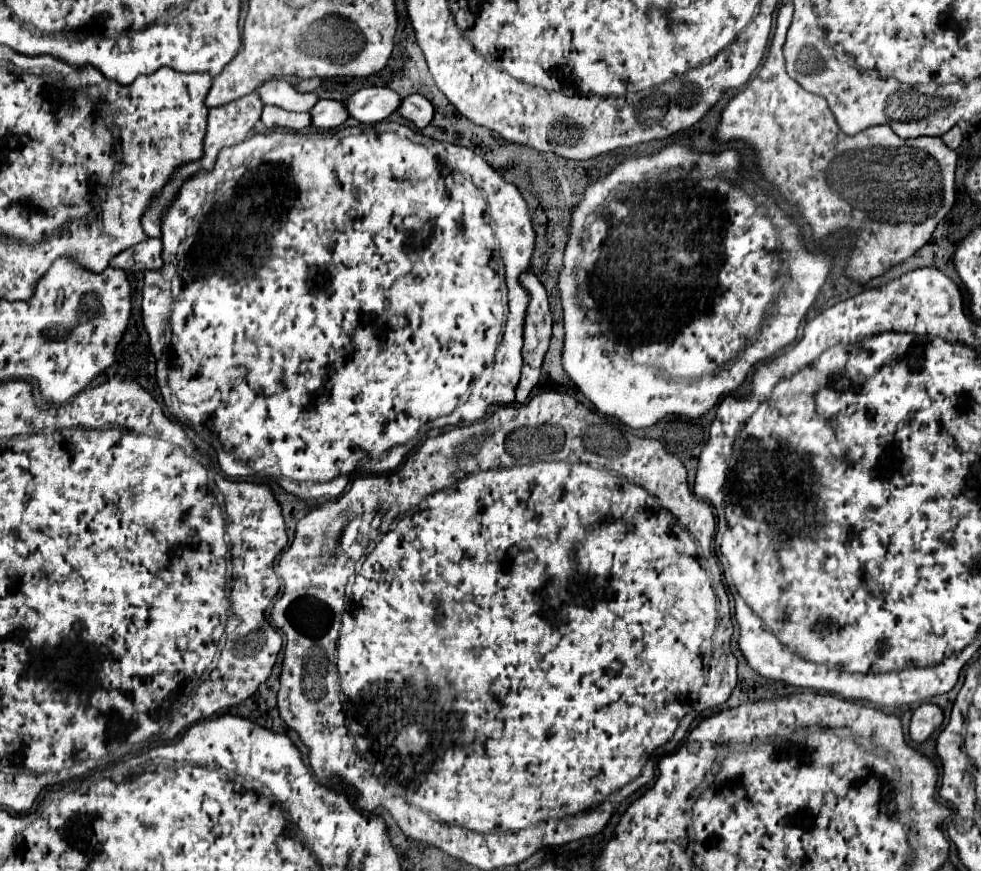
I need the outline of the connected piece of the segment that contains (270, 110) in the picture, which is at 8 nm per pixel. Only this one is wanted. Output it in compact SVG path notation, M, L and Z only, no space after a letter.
M265 107L261 121L265 123L267 129L305 129L311 125L311 115L309 113L291 113L279 107Z

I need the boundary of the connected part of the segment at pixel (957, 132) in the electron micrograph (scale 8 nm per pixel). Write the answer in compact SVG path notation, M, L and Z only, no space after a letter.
M955 125L955 127L953 127L953 129L949 129L941 139L943 139L951 149L957 149L957 147L961 145L961 141L963 141L963 131Z

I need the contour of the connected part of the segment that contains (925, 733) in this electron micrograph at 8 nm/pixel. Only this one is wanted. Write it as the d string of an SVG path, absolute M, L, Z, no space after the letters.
M923 703L913 711L909 723L909 737L915 743L923 743L929 735L933 735L943 723L943 711L933 703Z

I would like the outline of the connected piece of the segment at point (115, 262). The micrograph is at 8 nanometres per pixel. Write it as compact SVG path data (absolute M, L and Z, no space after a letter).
M147 239L141 241L139 245L125 249L117 257L111 259L111 267L123 269L123 271L151 271L151 269L161 269L163 259L161 259L161 249L163 243L161 239Z

